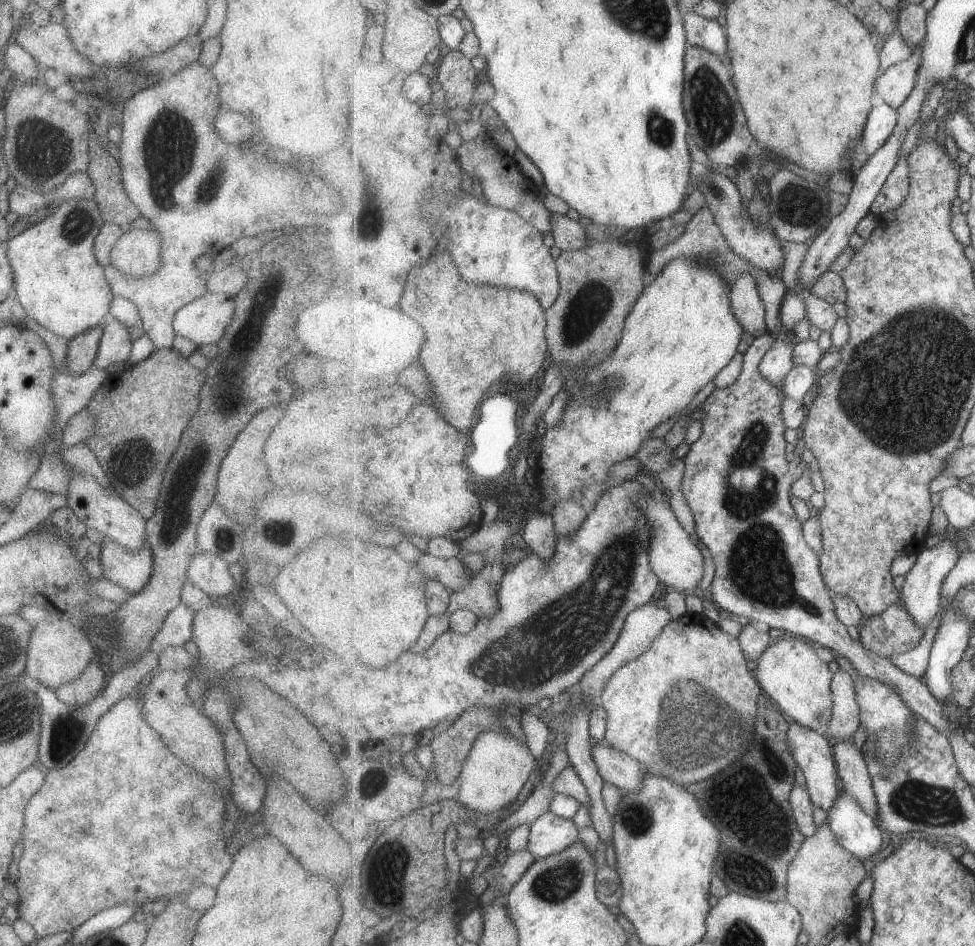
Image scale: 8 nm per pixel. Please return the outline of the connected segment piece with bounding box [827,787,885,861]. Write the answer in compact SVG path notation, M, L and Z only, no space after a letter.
M842 787L827 818L841 843L862 861L880 852L883 836L874 818L860 805L860 802Z

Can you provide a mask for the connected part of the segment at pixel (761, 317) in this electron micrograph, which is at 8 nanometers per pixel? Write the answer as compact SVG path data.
M741 268L740 278L733 286L732 310L743 330L756 338L769 333L766 306L757 288L754 276Z

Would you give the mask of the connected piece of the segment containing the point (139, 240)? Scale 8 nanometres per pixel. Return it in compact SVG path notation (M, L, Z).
M133 225L125 227L121 236L115 241L110 252L111 265L122 273L132 277L151 274L160 265L160 236L148 226L137 229Z

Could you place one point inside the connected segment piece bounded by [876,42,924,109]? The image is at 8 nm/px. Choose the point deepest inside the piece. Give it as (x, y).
(893, 87)

